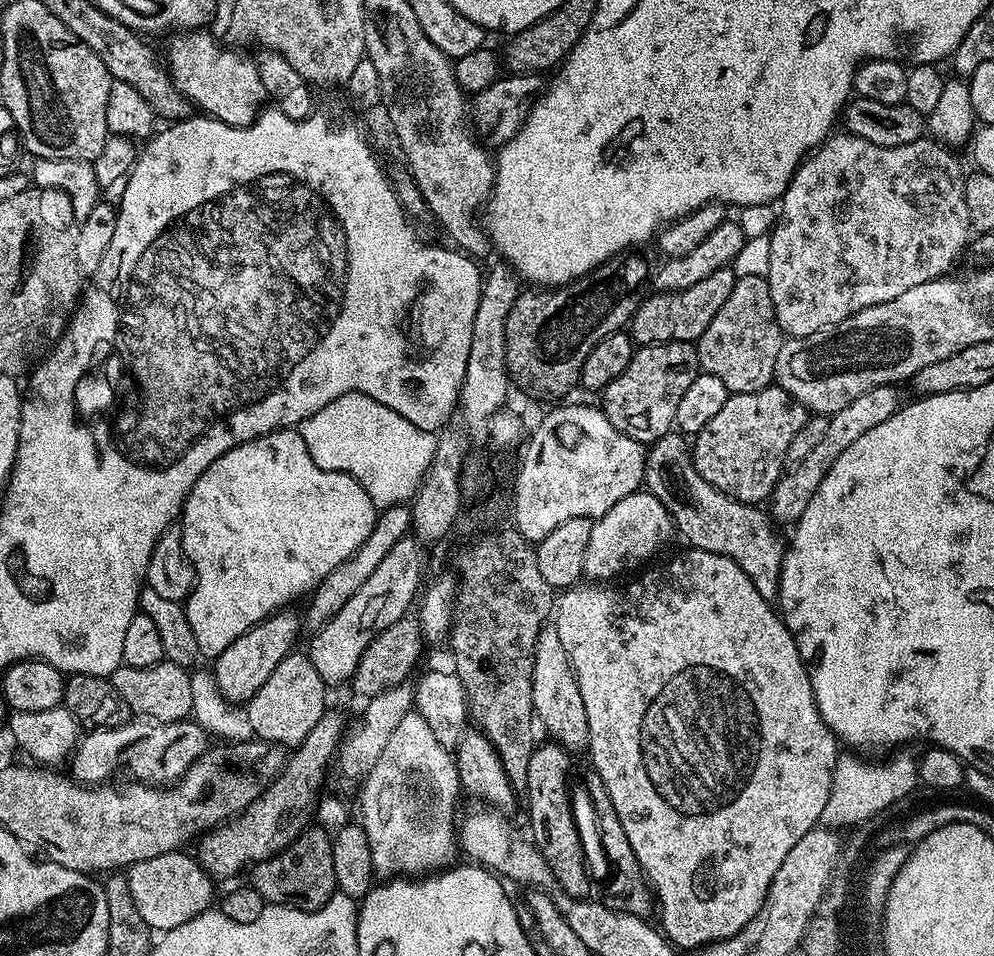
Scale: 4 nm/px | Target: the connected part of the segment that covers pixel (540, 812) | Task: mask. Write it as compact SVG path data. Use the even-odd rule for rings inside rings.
M553 742L537 743L530 754L530 770L526 770L524 792L528 796L528 824L532 827L530 839L553 871L556 888L570 896L584 898L594 888L584 864L582 842L574 826L574 814L570 810L570 783L568 784L568 757L570 752Z

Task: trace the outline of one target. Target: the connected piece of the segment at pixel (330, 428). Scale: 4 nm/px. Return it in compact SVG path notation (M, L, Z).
M347 392L342 394L342 398L334 398L330 406L322 406L318 414L303 420L298 425L298 431L302 442L306 442L310 458L314 458L317 466L322 470L350 474L362 485L366 494L370 494L380 510L395 504L408 504L415 497L436 449L435 431L414 426L404 412L390 410L390 406L382 406L382 402L361 392Z

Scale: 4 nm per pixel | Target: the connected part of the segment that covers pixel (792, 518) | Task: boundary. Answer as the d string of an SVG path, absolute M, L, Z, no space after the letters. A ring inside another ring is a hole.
M891 384L872 388L866 394L862 394L862 398L854 398L854 402L850 402L850 406L842 406L842 410L828 416L826 434L822 434L818 446L814 446L814 450L810 450L810 454L806 454L806 458L802 458L802 462L791 465L781 475L780 481L777 482L776 488L771 494L770 515L777 525L795 525L796 521L802 518L806 506L810 506L810 498L814 498L814 490L818 490L822 478L826 478L830 466L834 466L834 462L838 462L838 454L842 454L842 450L846 450L846 446L853 444L856 439L862 438L862 434L866 434L866 430L874 430L874 426L878 426L878 422L886 422L886 418L890 418L890 414L894 414L902 407L902 399L900 400L896 391L897 389Z

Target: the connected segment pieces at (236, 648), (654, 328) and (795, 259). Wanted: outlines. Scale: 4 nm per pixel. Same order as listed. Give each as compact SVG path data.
M292 610L273 612L265 620L246 630L246 634L234 638L234 642L230 642L230 646L226 646L226 650L215 657L213 664L216 665L211 665L210 671L218 682L218 690L222 690L227 700L239 705L251 700L254 694L258 694L258 690L262 690L262 686L266 686L266 678L274 674L274 666L278 666L278 662L282 662L282 658L293 651L292 643L295 642L296 635L302 632L302 620L297 613L295 616L288 611Z
M732 266L714 270L710 278L702 278L702 282L694 282L694 286L686 286L686 290L677 292L657 291L656 296L648 296L636 308L632 316L630 335L637 345L665 344L671 340L687 340L695 342L700 335L714 322L714 314L722 310L726 298L730 298L730 290L734 290L738 277Z
M845 130L837 131L835 134L829 135L828 139L823 144L819 145L818 150L813 151L811 155L807 157L797 168L796 172L792 176L792 180L788 184L788 189L784 191L784 195L780 197L778 201L778 215L775 220L775 224L772 227L769 235L770 242L770 264L769 272L766 277L768 285L770 286L770 298L774 302L774 314L778 318L778 326L785 337L795 338L797 336L809 336L814 334L818 330L823 328L829 328L832 324L842 322L846 318L850 318L854 314L858 314L862 310L866 310L870 306L878 306L882 302L894 302L894 298L898 298L898 294L906 294L906 290L914 290L914 286L922 286L922 282L930 282L931 280L937 280L940 276L951 273L953 271L952 263L960 256L960 251L967 249L970 244L970 235L973 231L972 223L968 217L968 211L966 210L966 190L964 189L964 177L966 175L965 169L960 169L960 164L951 156L949 149L945 145L931 139L923 138L916 142L907 143L900 146L878 146L873 142L868 142L864 138L853 136L851 133Z

